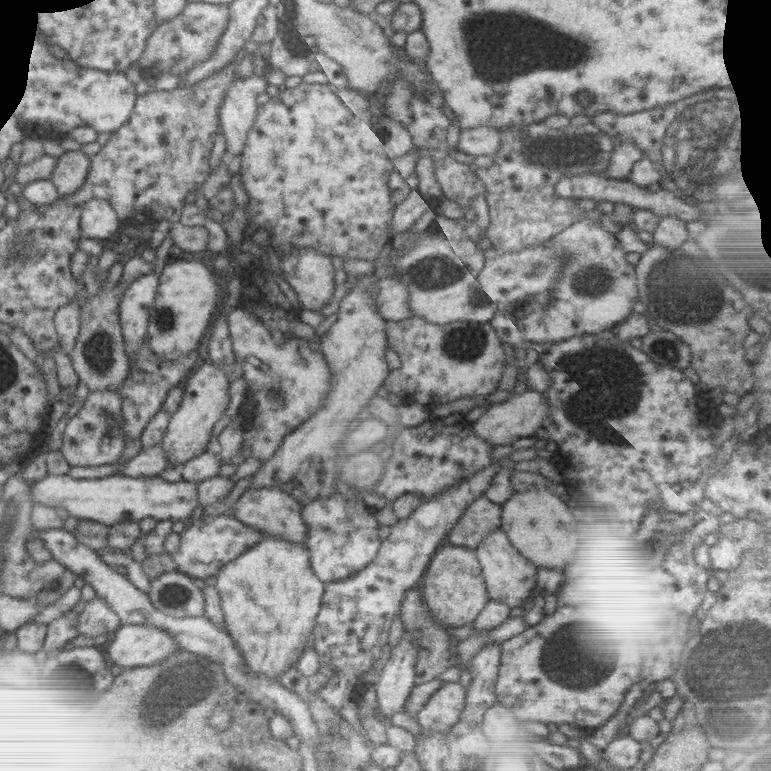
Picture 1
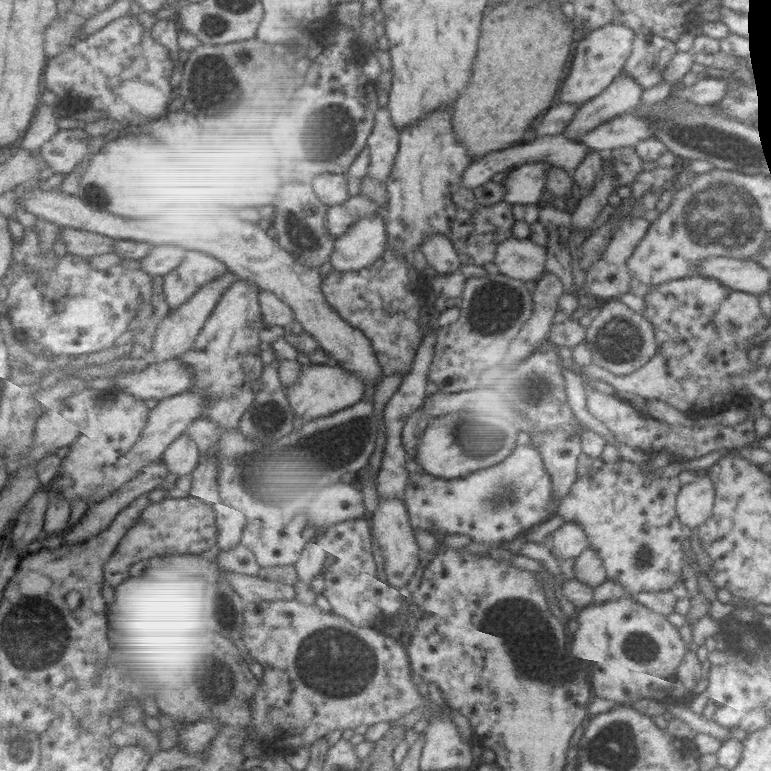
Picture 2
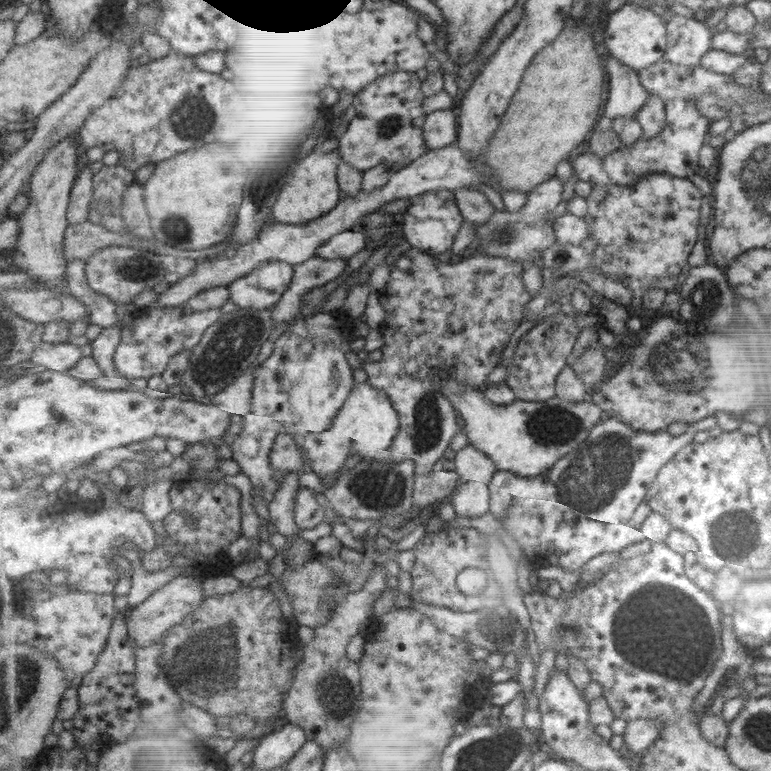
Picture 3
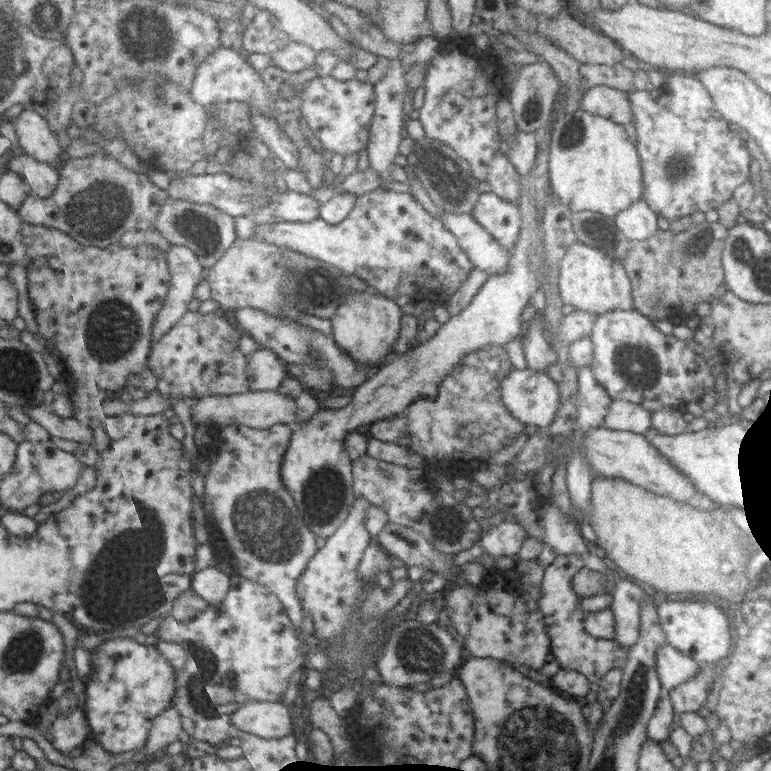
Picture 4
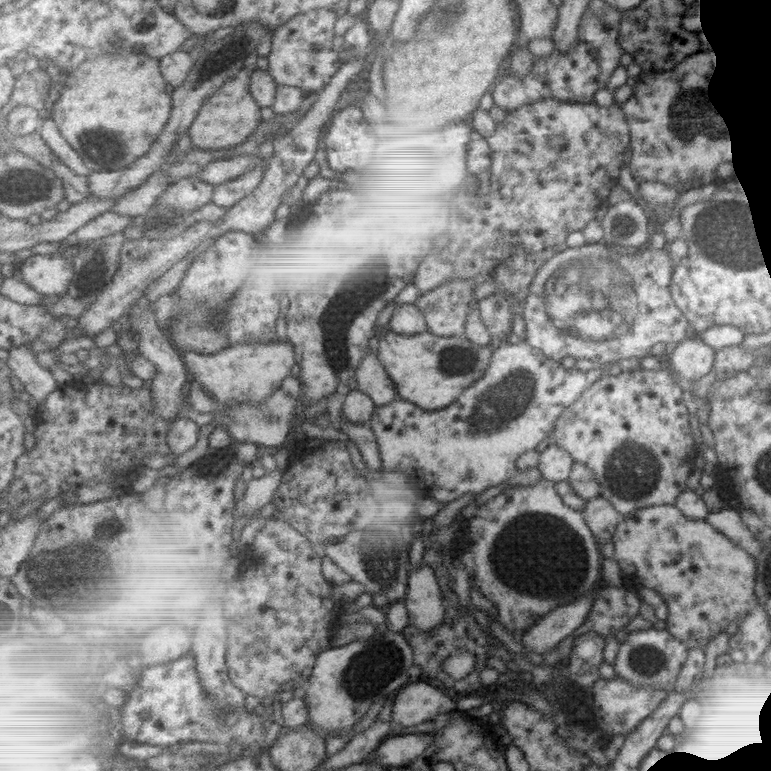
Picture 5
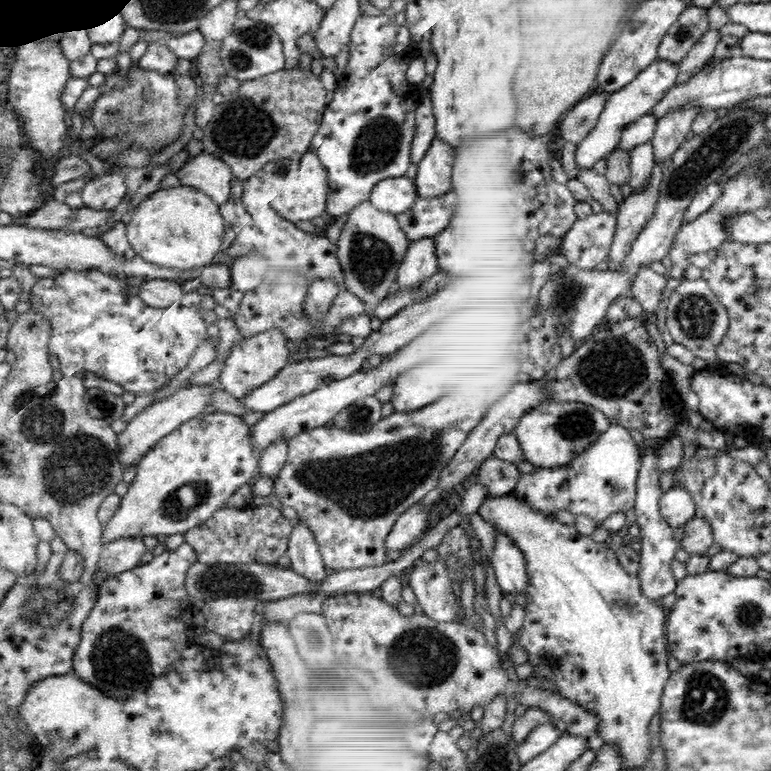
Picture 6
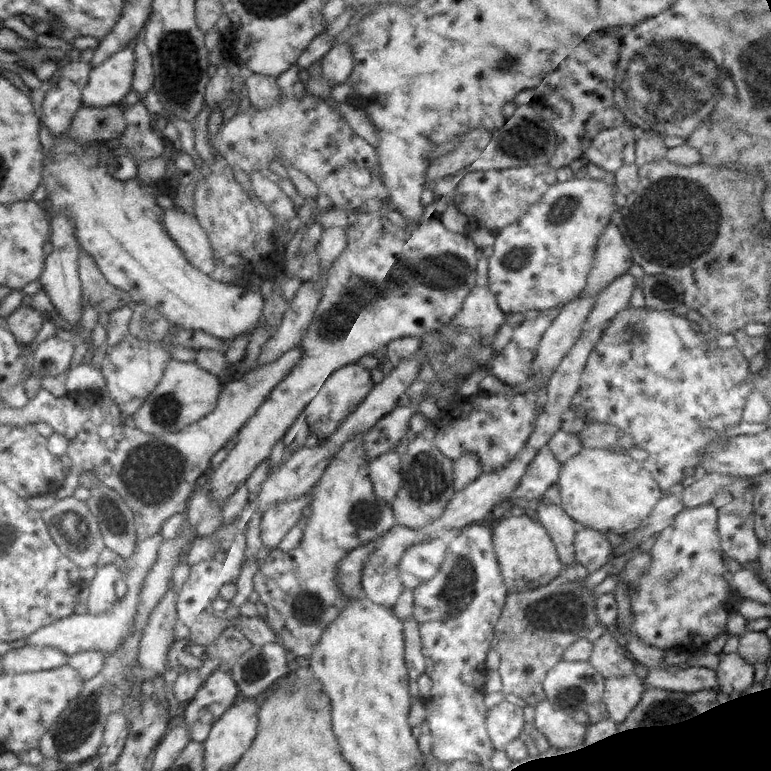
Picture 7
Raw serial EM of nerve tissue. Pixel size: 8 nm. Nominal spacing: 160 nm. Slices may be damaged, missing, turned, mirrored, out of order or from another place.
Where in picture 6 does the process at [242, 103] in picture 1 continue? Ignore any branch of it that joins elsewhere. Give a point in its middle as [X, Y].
[510, 564]

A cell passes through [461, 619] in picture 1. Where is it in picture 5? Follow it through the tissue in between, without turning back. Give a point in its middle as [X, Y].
[230, 118]

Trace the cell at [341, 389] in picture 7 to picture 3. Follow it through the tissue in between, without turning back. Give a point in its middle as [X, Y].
[369, 424]

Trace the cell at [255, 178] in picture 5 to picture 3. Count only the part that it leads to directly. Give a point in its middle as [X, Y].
[317, 272]

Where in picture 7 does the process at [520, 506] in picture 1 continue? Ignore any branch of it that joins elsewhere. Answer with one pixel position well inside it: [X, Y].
[611, 493]

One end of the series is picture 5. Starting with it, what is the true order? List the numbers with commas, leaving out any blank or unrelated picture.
5, 3, 4, 2, 6, 7, 1

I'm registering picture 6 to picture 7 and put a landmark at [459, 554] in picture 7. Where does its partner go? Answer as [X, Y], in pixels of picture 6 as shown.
[356, 195]

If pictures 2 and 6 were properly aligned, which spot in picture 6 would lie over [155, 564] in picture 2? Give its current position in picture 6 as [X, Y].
[233, 579]

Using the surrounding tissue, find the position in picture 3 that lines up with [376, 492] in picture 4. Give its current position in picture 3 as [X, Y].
[548, 375]

